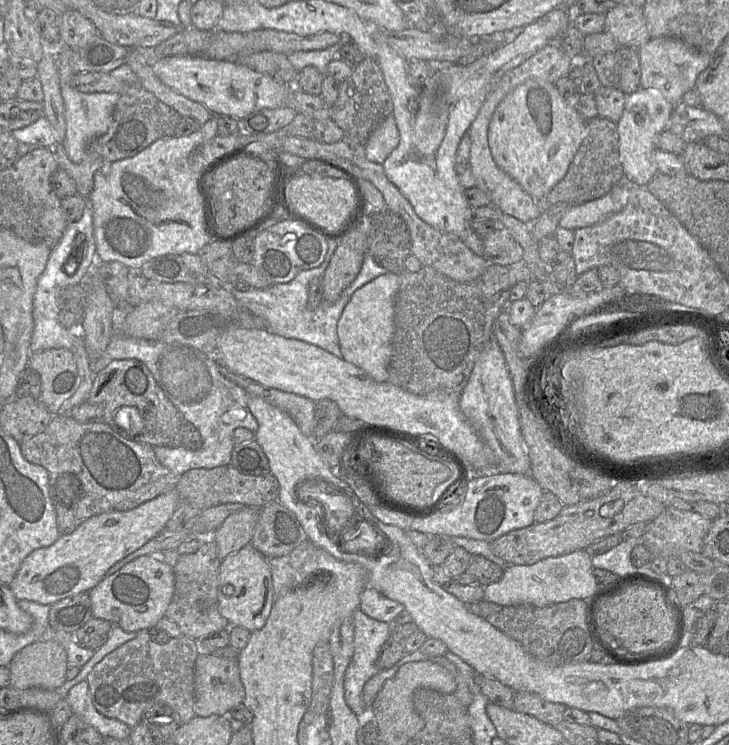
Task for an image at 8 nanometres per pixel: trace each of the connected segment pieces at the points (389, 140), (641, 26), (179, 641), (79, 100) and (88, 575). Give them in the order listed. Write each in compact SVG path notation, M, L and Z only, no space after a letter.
M392 115L388 116L369 136L364 145L367 159L383 164L399 144L399 131Z
M631 3L618 4L605 14L605 31L610 33L621 47L639 49L650 40L643 8Z
M139 630L134 639L106 655L87 676L86 682L92 703L100 714L123 722L130 729L140 722L146 709L157 703L167 704L176 712L181 723L186 723L195 716L193 710L194 670L199 654L198 641L185 635L170 638L165 644L158 644L151 639L148 630Z
M63 40L46 44L46 50L56 58L56 67L59 73L60 90L65 106L66 135L61 143L70 160L80 163L86 156L88 145L94 139L104 135L111 123L112 113L121 94L109 92L83 93L72 86L75 73L70 67L72 49Z
M172 489L131 510L105 512L88 518L72 533L60 535L52 545L32 551L23 560L9 585L10 590L17 600L43 605L90 591L116 562L158 537L179 503L176 489Z

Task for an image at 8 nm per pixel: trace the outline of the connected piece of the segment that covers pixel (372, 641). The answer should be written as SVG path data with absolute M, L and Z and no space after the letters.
M360 608L353 613L354 653L346 669L344 677L344 697L351 710L361 718L367 718L369 709L366 706L362 692L365 683L380 669L378 659L381 649L390 637L392 623L382 622L366 615Z

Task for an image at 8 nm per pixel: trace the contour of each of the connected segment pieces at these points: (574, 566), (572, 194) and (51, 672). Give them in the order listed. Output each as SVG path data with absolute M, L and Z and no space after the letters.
M585 549L548 557L531 565L509 565L501 579L485 586L483 600L503 606L529 604L546 607L571 599L588 599L597 589L591 556Z
M597 116L588 121L587 134L583 139L573 161L564 178L542 198L534 198L541 213L549 206L557 203L581 205L583 203L601 198L613 186L623 181L624 170L619 158L619 135L617 124L609 119Z
M53 640L33 642L17 652L8 665L11 673L10 687L19 691L28 688L55 690L66 681L68 666L67 653L61 644Z

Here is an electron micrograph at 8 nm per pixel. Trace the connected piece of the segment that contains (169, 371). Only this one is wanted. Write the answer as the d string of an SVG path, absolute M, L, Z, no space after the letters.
M115 332L104 356L110 359L132 358L144 363L157 385L182 413L183 418L200 432L203 445L197 450L184 446L153 447L157 460L178 477L191 469L212 469L230 464L234 447L233 431L238 427L244 427L255 433L258 429L258 422L247 405L247 392L220 372L218 363L212 355L187 346L133 338Z

